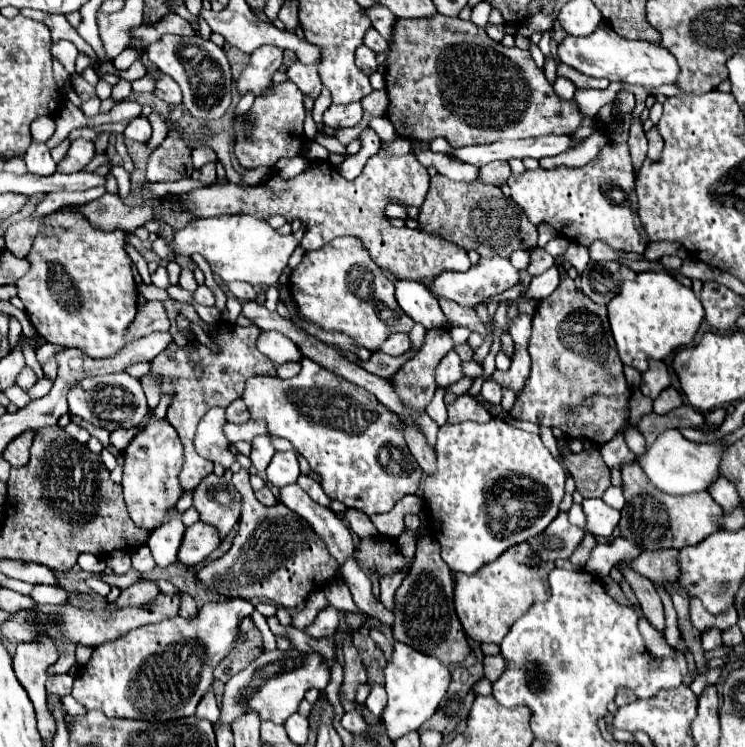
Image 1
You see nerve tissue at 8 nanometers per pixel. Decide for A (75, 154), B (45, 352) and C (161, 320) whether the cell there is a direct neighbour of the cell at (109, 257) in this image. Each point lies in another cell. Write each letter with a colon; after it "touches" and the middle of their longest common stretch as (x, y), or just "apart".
A: apart
B: touches (57, 344)
C: touches (131, 324)

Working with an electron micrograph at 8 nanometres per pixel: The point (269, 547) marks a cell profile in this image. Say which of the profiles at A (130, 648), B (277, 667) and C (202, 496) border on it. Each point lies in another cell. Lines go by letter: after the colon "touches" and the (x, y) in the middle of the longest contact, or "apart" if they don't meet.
A: touches (238, 597)
B: apart
C: touches (240, 500)

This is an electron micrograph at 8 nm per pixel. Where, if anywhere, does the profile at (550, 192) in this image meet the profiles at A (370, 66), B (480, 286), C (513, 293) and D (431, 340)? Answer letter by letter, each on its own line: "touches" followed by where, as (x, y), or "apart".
A: apart
B: apart
C: apart
D: apart

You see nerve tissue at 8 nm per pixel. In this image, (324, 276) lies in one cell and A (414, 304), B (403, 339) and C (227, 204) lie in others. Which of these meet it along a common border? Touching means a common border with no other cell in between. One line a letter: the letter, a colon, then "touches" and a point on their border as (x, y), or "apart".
A: touches (399, 304)
B: touches (392, 334)
C: touches (353, 236)

